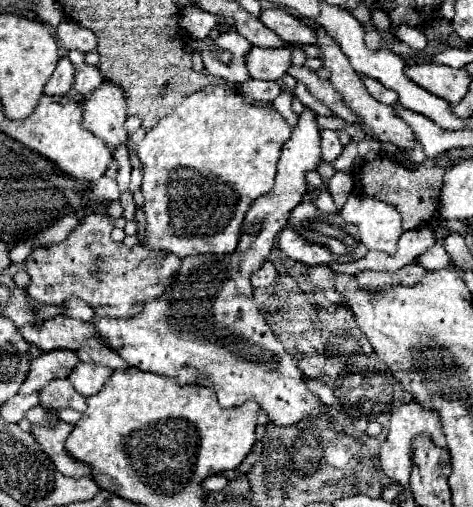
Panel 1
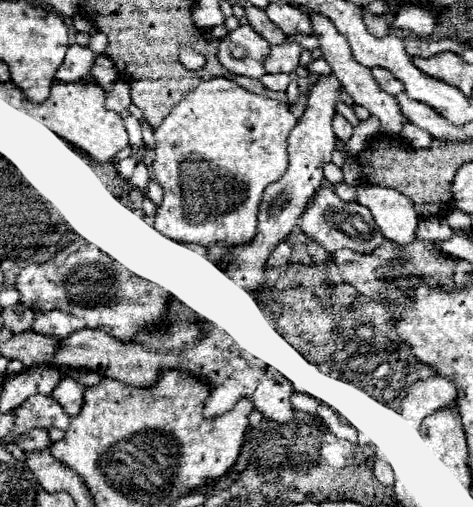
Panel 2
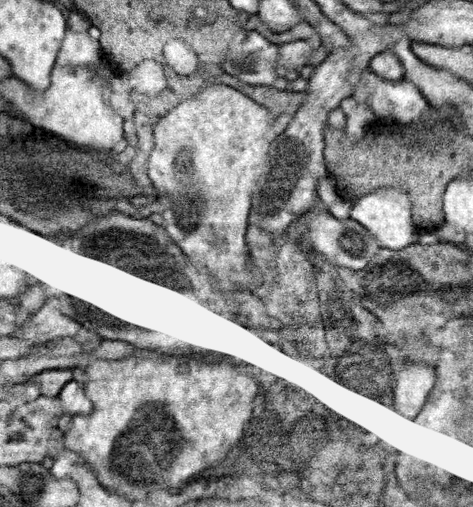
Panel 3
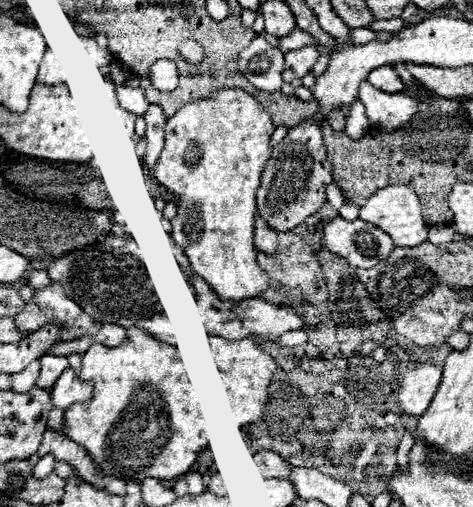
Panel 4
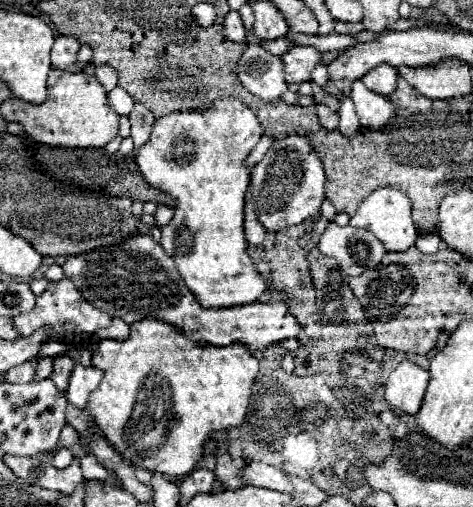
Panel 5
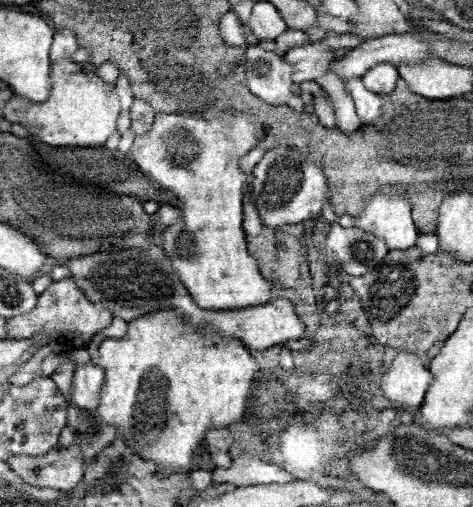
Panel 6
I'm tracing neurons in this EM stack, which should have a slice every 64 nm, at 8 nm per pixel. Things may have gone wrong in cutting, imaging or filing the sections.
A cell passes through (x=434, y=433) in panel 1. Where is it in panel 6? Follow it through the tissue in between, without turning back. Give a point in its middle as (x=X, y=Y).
(x=407, y=381)

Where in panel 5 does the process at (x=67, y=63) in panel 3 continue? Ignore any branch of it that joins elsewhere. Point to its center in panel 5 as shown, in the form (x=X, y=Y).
(x=63, y=56)

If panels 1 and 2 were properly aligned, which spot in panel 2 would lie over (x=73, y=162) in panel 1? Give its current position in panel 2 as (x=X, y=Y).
(x=88, y=147)

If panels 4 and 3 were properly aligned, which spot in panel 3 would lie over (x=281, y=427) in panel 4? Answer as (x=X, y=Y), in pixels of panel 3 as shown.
(x=258, y=446)

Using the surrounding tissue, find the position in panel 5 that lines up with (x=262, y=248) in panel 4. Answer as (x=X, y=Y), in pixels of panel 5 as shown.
(x=253, y=252)

